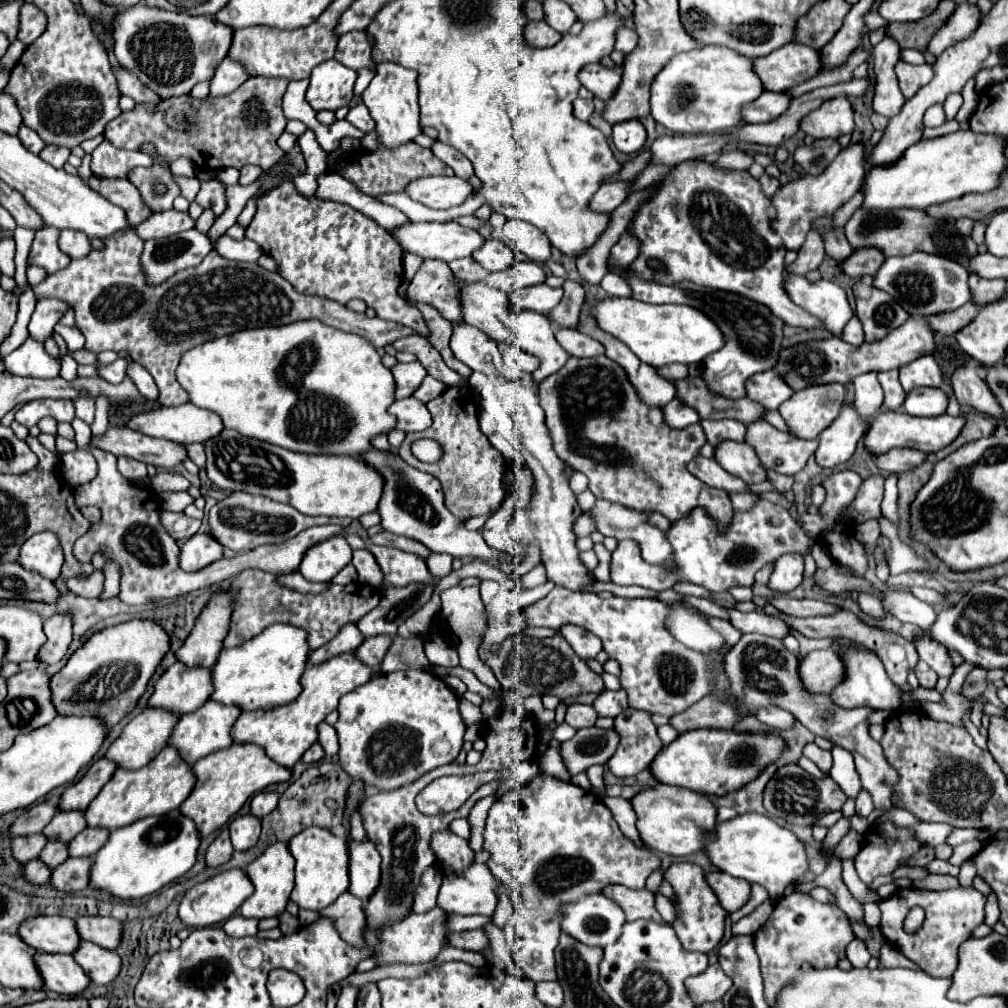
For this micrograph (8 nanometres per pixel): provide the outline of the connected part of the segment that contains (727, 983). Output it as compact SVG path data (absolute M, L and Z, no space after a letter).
M718 964L708 966L702 974L686 980L688 996L692 996L692 1002L696 1006L720 1000L730 990L730 986L732 986L732 980L722 972Z

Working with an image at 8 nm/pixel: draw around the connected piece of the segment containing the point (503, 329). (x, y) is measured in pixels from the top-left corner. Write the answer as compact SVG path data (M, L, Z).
M452 274L452 282L458 290L458 298L460 298L460 306L462 306L462 318L464 322L480 328L482 332L486 332L490 338L494 338L496 342L512 342L512 344L518 344L524 352L528 354L534 354L542 360L538 372L532 372L532 378L536 384L540 384L546 376L554 374L558 368L562 368L568 360L568 352L564 348L560 348L560 344L556 342L554 338L554 328L552 328L552 322L544 316L544 314L538 314L538 312L520 312L520 314L510 314L510 300L508 300L508 294L496 290L496 288L490 288L484 280L480 282L464 282L460 280L458 276Z

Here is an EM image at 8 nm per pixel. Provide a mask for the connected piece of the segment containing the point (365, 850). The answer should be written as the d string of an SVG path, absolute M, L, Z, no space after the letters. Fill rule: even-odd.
M350 842L350 888L364 904L380 884L380 854L372 842Z

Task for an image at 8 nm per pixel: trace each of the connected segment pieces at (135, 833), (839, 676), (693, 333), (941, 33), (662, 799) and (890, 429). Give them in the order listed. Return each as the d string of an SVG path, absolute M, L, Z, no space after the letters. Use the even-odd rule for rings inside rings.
M180 810L136 820L136 824L128 824L110 834L110 840L94 856L90 880L100 890L122 900L144 898L158 892L172 880L182 878L194 866L198 846L200 832L196 830L194 820L182 816Z
M812 650L806 658L800 660L800 676L806 688L812 692L830 694L846 676L846 664L832 650Z
M604 298L594 306L594 318L604 332L622 340L642 362L654 368L674 362L696 364L724 346L724 336L716 324L696 308L684 304L654 306L632 298Z
M962 2L954 14L948 18L948 22L938 30L938 34L930 40L928 50L934 56L940 56L940 52L944 52L944 48L950 48L952 44L964 40L964 36L972 36L972 28L976 28L976 24L980 22L980 10L976 4L970 2Z
M656 784L652 788L640 790L632 800L636 812L636 828L640 840L654 852L664 852L672 856L688 856L702 850L702 834L710 834L716 826L716 808L706 794L684 790L680 786Z
M880 412L872 420L864 442L866 442L866 448L870 450L870 454L874 454L874 456L884 454L892 448L912 448L912 450L920 450L924 454L932 454L932 452L938 452L938 450L946 448L948 444L952 444L956 440L956 436L960 434L960 430L964 428L964 424L966 424L964 414L960 414L960 416L942 414L936 418L916 418L906 412Z

